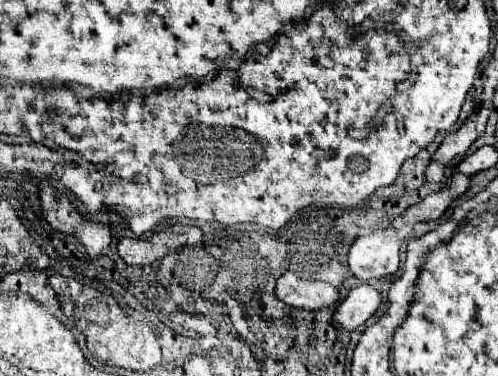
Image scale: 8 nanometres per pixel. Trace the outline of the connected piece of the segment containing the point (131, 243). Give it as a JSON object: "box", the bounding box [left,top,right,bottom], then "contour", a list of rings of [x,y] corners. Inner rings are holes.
{"box":[117,225,201,265],"contour":[[[173,225],[173,229],[155,233],[149,239],[121,239],[117,245],[119,257],[127,265],[151,265],[157,259],[163,259],[169,251],[201,241],[201,229],[193,225]]]}

